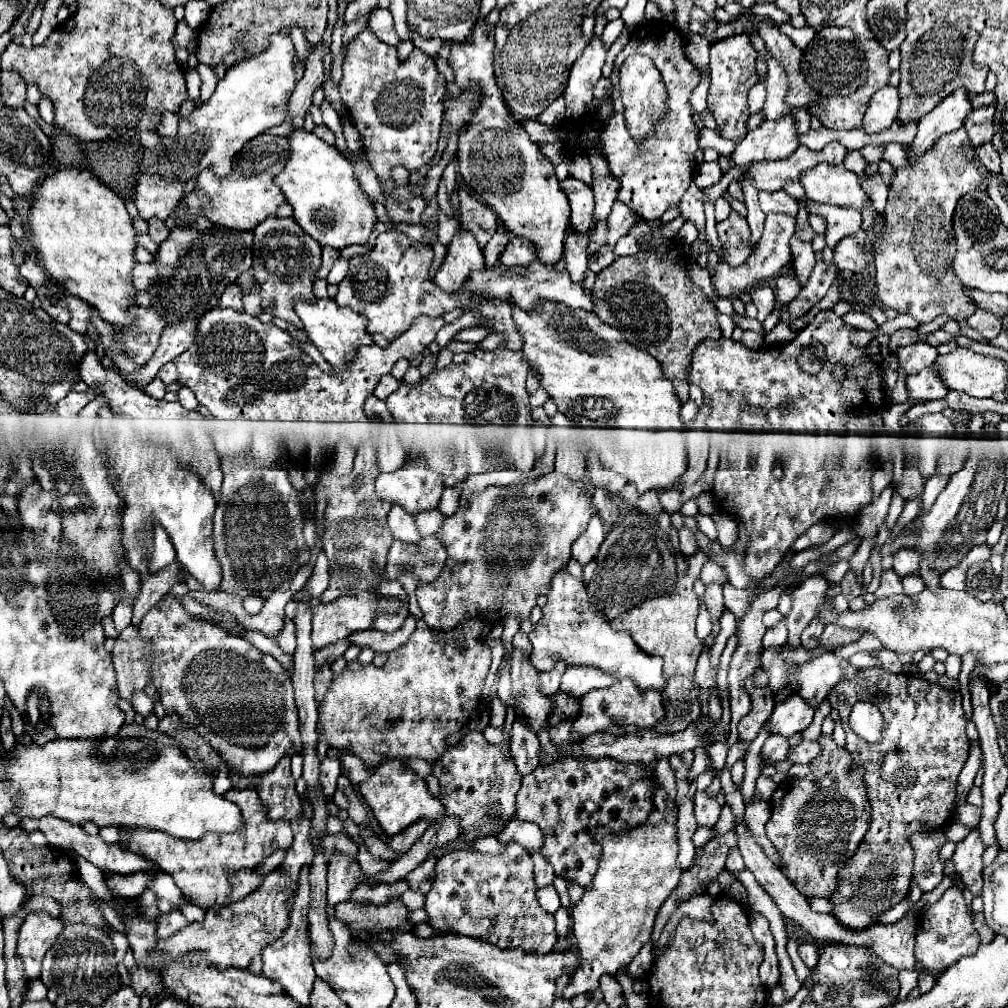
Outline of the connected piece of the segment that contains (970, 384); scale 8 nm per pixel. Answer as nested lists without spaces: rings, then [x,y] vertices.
[[[961,346],[951,354],[937,356],[933,368],[937,368],[939,378],[943,380],[943,384],[949,390],[967,392],[969,396],[975,396],[975,398],[991,398],[995,392],[1003,392],[1005,384],[1007,384],[1007,366],[1001,360],[975,354],[975,352],[961,348]]]

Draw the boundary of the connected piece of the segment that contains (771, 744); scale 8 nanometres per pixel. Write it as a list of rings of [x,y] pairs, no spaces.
[[[769,736],[763,750],[761,750],[761,756],[769,762],[779,762],[779,760],[785,760],[787,758],[787,752],[789,752],[789,742],[787,738],[783,736]]]

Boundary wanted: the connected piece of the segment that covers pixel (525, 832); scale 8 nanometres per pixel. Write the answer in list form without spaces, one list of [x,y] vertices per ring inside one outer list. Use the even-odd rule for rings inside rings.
[[[513,818],[511,822],[507,822],[503,832],[499,834],[499,842],[503,842],[503,844],[517,842],[529,854],[533,854],[533,852],[541,852],[543,832],[535,824],[531,824],[531,822],[521,822],[521,820]]]

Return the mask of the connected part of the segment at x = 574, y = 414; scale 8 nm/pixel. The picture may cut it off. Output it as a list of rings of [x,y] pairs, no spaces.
[[[537,302],[529,312],[511,304],[513,322],[523,338],[523,358],[527,366],[541,376],[541,386],[549,392],[549,398],[557,404],[575,426],[595,426],[595,428],[641,428],[641,430],[683,430],[679,418],[679,398],[673,384],[663,376],[659,362],[633,348],[625,338],[619,338],[615,328],[603,324],[595,314],[567,308],[565,304]]]

